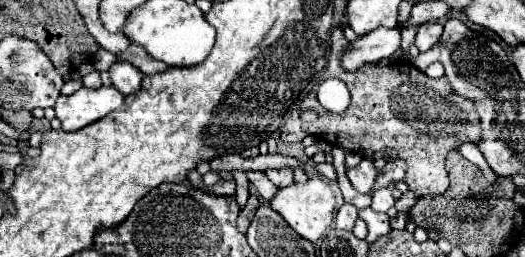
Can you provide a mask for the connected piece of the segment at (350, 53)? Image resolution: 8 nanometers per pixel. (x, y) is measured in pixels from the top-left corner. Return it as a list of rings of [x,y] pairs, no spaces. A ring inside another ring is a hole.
[[[373,29],[373,33],[349,41],[345,57],[341,57],[341,67],[347,73],[355,73],[367,63],[389,59],[399,49],[399,45],[401,45],[399,29]]]

